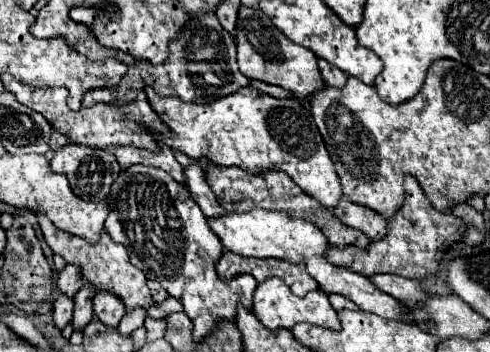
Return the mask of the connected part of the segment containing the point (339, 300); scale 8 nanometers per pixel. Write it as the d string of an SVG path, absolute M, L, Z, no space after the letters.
M330 294L328 295L328 297L332 307L336 311L341 311L341 309L349 309L349 310L359 309L355 303L353 303L351 300L347 299L342 295Z

